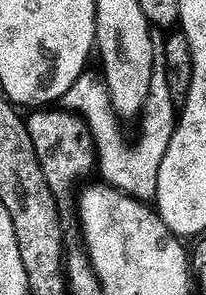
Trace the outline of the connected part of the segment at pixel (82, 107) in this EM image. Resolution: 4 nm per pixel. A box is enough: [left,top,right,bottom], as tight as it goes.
[61,44,177,203]

